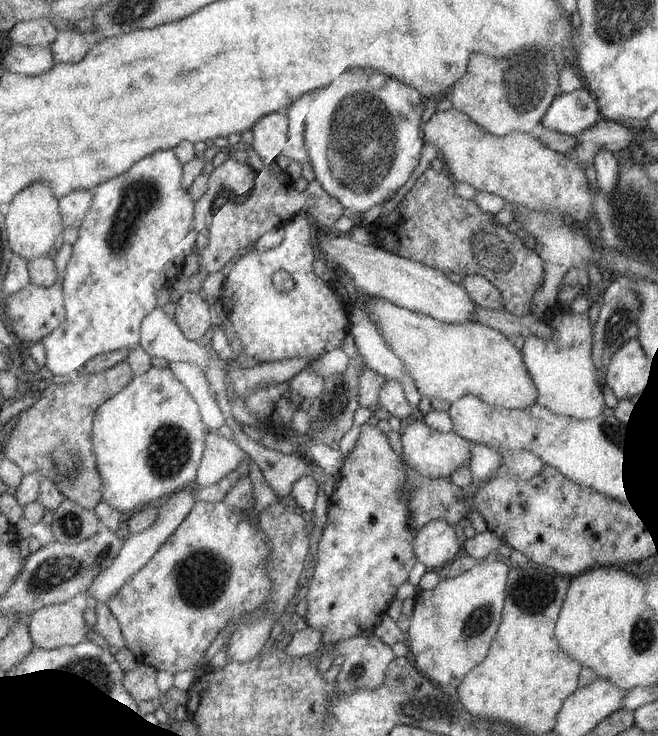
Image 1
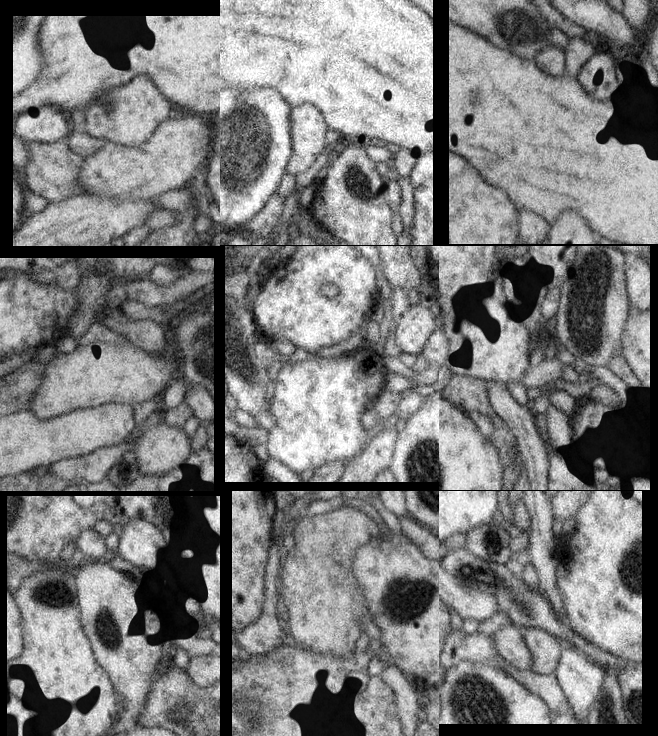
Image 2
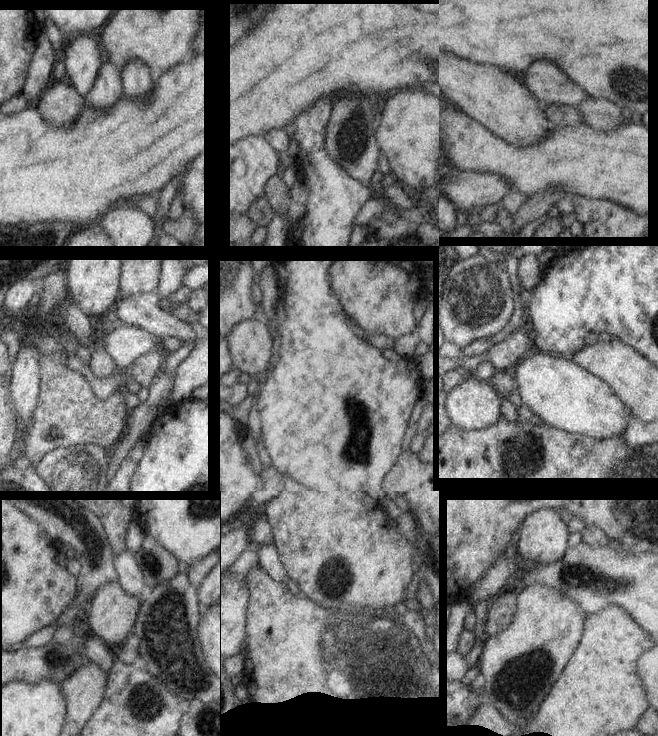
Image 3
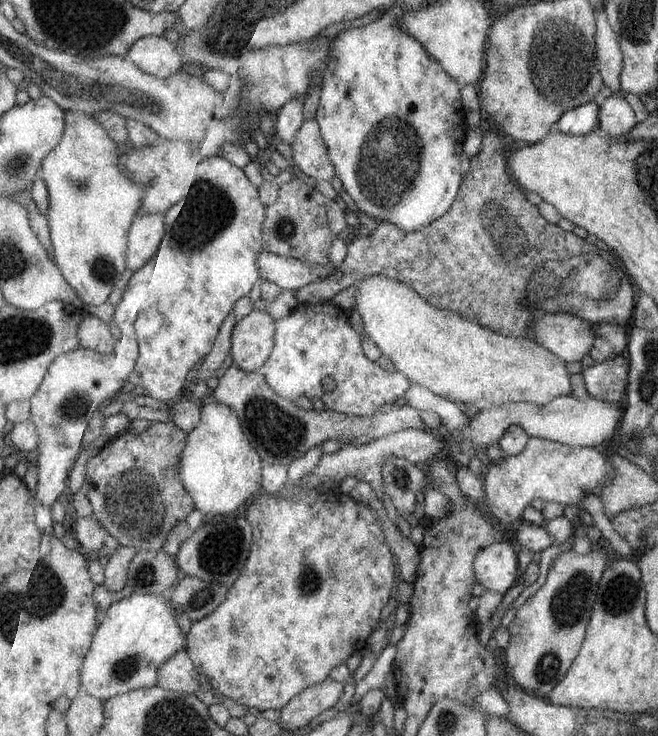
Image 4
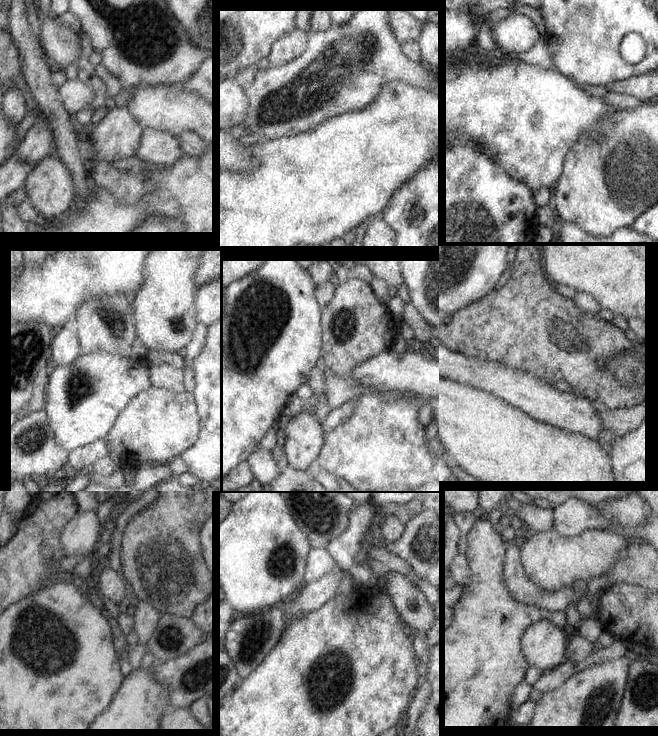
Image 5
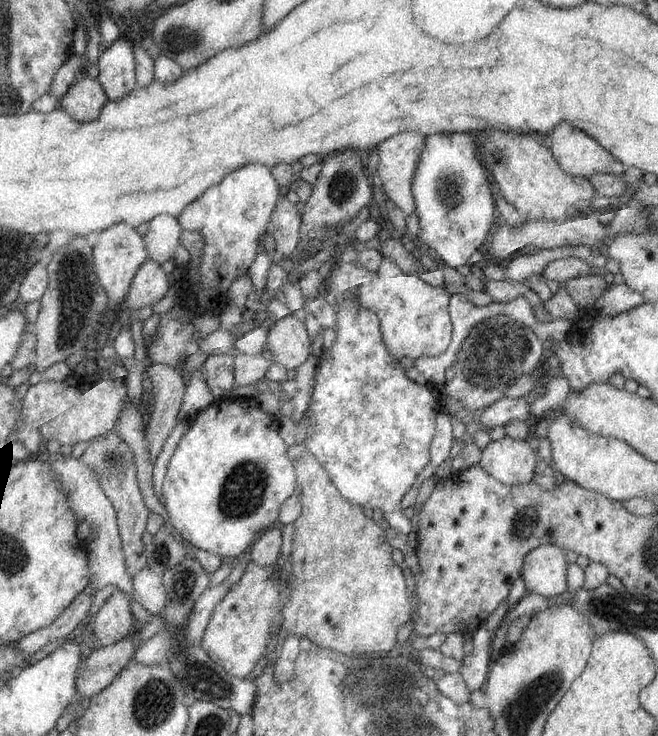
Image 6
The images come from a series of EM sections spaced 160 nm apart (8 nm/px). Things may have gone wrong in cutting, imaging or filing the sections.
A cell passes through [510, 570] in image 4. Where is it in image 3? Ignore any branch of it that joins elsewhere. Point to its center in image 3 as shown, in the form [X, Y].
[543, 537]

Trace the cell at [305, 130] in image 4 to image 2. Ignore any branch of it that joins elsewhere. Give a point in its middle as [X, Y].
[307, 126]

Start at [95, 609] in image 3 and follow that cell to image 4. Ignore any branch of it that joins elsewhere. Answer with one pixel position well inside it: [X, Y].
[84, 717]

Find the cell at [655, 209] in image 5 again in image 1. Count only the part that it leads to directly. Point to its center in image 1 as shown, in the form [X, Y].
[573, 112]

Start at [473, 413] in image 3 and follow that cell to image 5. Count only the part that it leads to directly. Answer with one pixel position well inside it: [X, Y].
[553, 562]

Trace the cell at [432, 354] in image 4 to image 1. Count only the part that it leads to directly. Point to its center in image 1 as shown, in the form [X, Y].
[446, 360]

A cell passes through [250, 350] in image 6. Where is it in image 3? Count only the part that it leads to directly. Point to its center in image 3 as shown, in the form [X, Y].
[143, 310]

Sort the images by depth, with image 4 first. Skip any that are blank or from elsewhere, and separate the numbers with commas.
4, 5, 1, 2, 6, 3

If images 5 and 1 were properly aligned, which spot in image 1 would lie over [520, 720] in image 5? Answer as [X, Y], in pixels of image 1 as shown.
[405, 620]

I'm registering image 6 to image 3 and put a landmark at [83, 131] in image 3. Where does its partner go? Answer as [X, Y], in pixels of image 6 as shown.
[112, 140]

